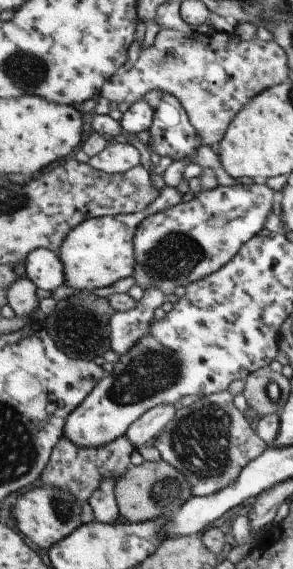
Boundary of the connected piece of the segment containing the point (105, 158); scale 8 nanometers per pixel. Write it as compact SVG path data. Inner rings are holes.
M115 143L107 145L97 156L92 157L89 163L97 170L117 174L124 173L141 164L141 152L128 143Z

